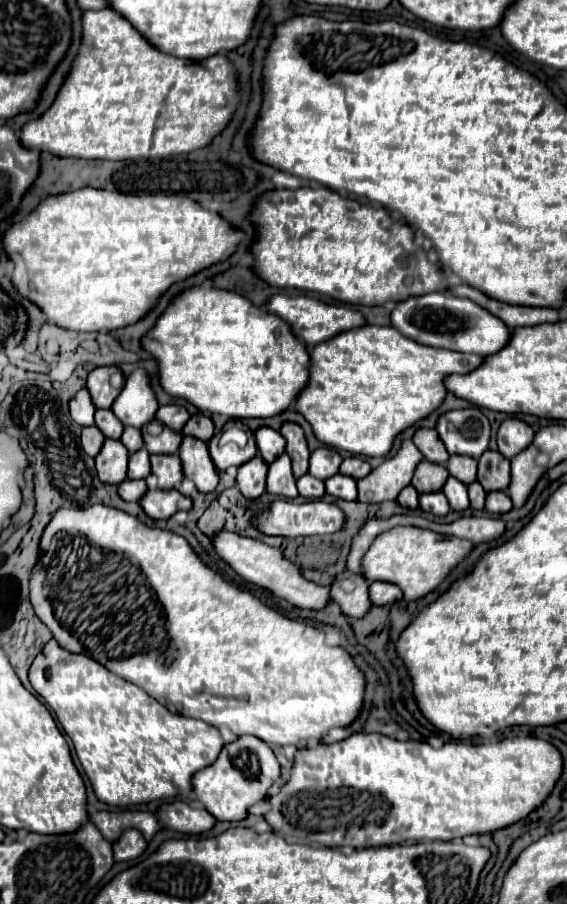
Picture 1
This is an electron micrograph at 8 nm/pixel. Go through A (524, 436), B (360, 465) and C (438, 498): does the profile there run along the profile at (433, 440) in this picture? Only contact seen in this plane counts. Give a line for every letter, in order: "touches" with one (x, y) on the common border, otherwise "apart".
A: apart
B: apart
C: apart

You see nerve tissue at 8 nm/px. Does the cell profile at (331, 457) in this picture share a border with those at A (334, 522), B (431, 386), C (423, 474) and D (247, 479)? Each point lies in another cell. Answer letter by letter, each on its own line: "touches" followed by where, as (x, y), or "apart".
A: apart
B: touches (331, 447)
C: apart
D: apart

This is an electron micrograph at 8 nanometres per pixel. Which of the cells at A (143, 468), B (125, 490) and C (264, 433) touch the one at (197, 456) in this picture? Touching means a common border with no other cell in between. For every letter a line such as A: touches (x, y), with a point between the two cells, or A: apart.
A: apart
B: apart
C: apart

